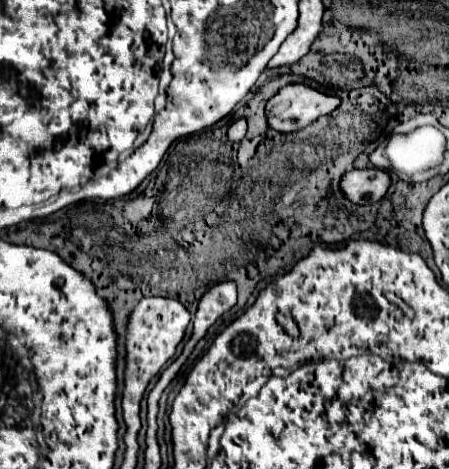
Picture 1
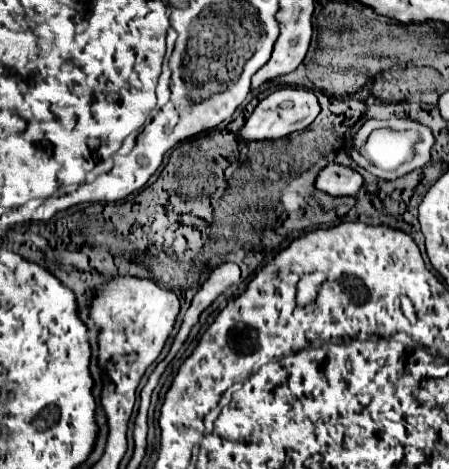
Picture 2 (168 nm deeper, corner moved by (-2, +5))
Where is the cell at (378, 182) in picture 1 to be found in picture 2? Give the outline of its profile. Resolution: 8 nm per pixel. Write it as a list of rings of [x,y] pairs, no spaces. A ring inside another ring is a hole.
[[[329,163],[317,177],[317,189],[341,197],[341,195],[357,195],[363,189],[363,177],[351,167],[343,167],[337,163]]]

